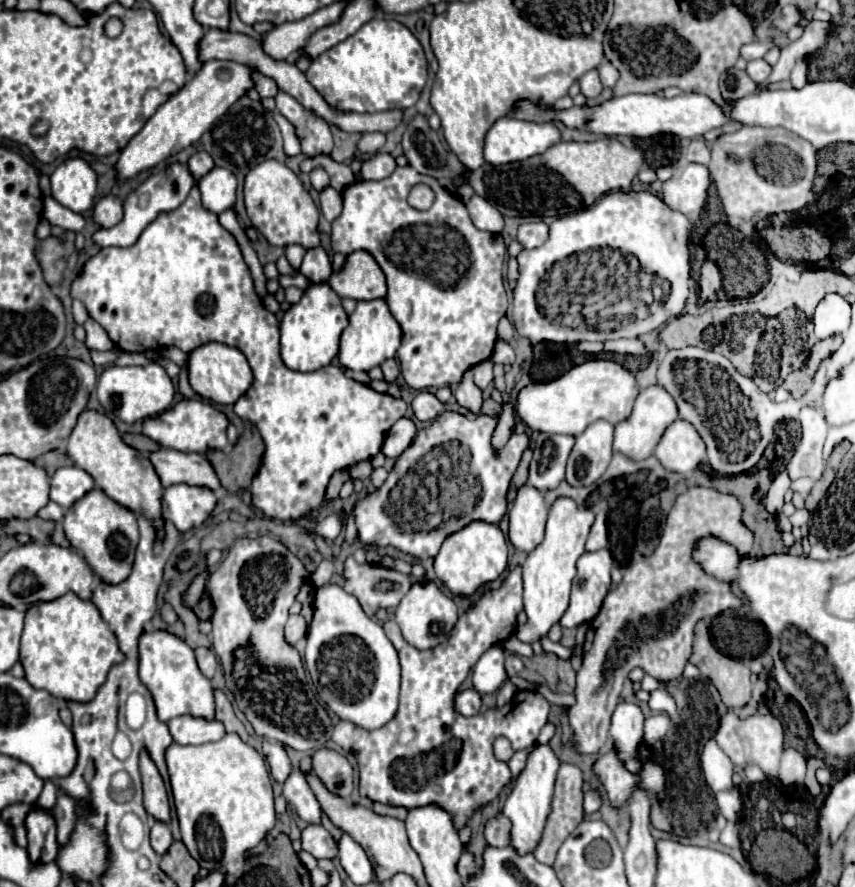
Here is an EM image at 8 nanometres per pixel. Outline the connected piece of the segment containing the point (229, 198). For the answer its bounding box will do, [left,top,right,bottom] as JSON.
[198,167,236,213]

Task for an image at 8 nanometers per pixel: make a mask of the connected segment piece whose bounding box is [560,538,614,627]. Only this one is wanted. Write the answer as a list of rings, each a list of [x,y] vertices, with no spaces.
[[[609,538],[608,547],[594,553],[584,553],[578,559],[578,575],[572,585],[570,607],[560,619],[562,627],[578,627],[596,617],[612,583],[613,564]]]

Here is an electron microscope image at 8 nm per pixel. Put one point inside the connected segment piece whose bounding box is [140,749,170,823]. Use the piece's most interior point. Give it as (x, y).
(155, 799)

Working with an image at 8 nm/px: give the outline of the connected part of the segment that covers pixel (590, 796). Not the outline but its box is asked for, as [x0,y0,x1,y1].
[584,789,602,813]

